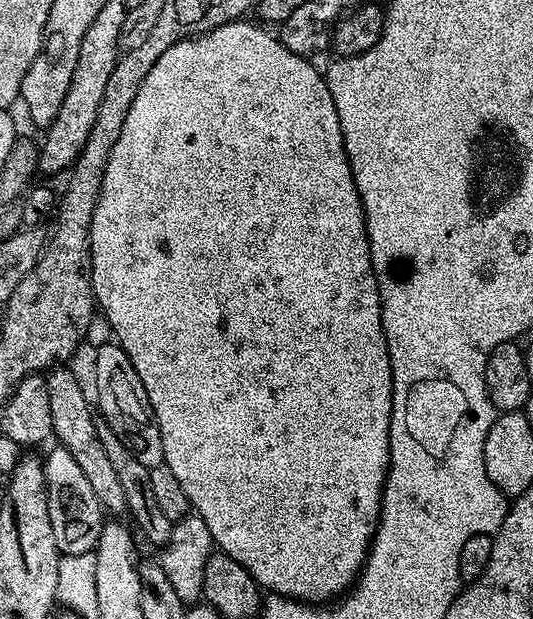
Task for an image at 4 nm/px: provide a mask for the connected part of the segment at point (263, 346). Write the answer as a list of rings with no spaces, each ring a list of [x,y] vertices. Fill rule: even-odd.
[[[247,19],[231,21],[228,25],[217,27],[211,33],[189,37],[169,47],[169,51],[165,51],[165,55],[161,55],[161,59],[153,63],[153,71],[145,75],[145,83],[141,83],[141,91],[137,91],[137,99],[133,99],[129,115],[125,115],[121,136],[117,138],[117,143],[113,143],[113,151],[109,151],[109,163],[105,163],[105,179],[101,183],[91,224],[91,290],[98,312],[107,320],[108,327],[115,332],[114,340],[123,348],[125,355],[129,355],[129,363],[133,363],[133,371],[137,371],[145,387],[145,395],[149,395],[149,403],[155,412],[155,422],[161,431],[163,464],[169,467],[169,471],[173,471],[177,483],[181,483],[181,491],[185,491],[185,495],[191,500],[192,510],[198,517],[205,519],[205,527],[209,527],[209,535],[218,552],[228,553],[233,559],[237,559],[237,563],[241,563],[241,567],[249,571],[260,590],[268,594],[291,597],[304,603],[327,603],[336,595],[346,594],[358,581],[359,574],[363,572],[363,564],[367,561],[367,553],[371,549],[371,540],[375,537],[375,526],[379,524],[379,506],[383,504],[383,483],[387,479],[387,471],[391,464],[393,379],[387,336],[381,319],[379,288],[369,251],[365,211],[355,186],[353,171],[349,167],[341,135],[341,123],[337,119],[337,107],[333,107],[333,95],[329,95],[327,78],[320,70],[318,73],[311,64],[308,58],[293,55],[293,51],[282,45],[274,32],[266,33],[265,30],[250,25]]]

